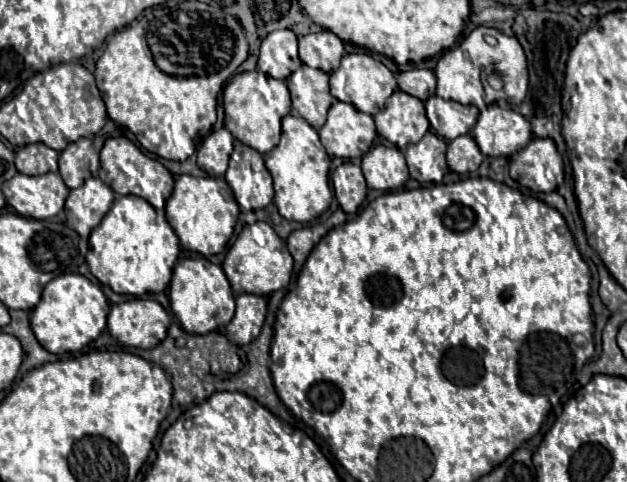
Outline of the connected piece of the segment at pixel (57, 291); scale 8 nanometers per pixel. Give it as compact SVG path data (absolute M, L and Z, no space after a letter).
M67 273L51 279L51 283L47 283L47 287L43 289L41 301L31 311L31 329L37 341L49 353L59 355L79 351L87 343L95 341L107 325L107 315L109 301L103 295L103 291L97 285L93 285L87 277L79 273Z

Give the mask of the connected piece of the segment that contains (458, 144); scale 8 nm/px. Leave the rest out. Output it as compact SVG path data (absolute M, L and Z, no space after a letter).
M461 135L447 145L447 165L455 173L473 173L479 169L483 155L471 135Z

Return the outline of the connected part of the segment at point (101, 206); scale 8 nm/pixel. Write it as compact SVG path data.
M91 177L81 187L69 193L65 203L67 225L81 237L89 237L89 233L101 223L103 215L109 211L111 203L113 189L105 185L99 177Z

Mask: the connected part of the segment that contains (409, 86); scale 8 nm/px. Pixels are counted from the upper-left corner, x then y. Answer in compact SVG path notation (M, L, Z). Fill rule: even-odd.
M431 69L403 71L397 75L397 83L399 83L401 91L405 91L421 101L427 101L431 95L435 95L435 87L437 87L437 79Z

